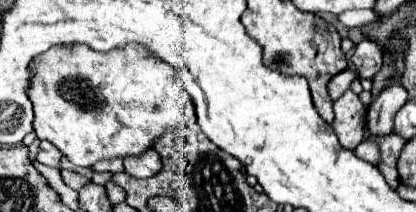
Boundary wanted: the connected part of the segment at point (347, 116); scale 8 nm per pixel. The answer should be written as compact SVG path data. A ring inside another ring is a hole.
M352 89L344 91L342 97L334 101L332 129L344 149L354 149L364 139L364 117L366 107Z

